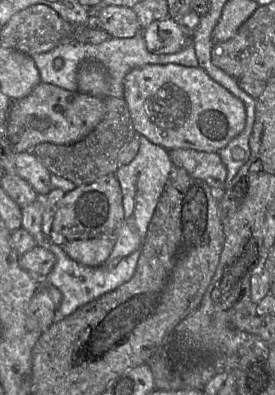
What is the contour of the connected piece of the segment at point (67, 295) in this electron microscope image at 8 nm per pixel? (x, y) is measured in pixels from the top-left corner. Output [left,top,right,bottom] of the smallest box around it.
[42,135,174,318]

